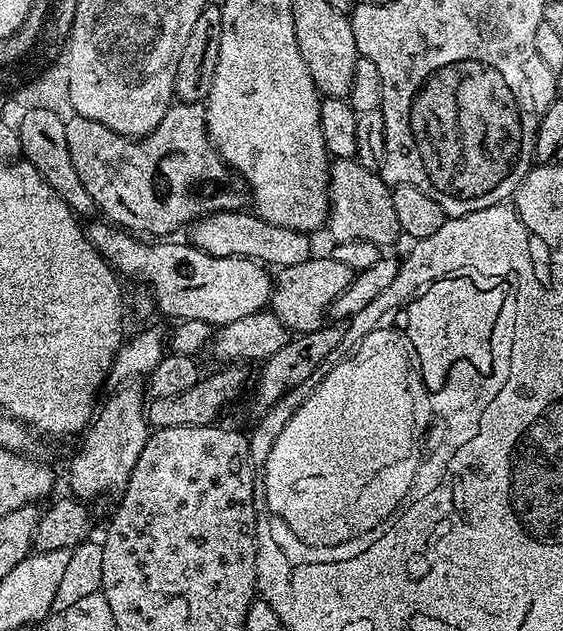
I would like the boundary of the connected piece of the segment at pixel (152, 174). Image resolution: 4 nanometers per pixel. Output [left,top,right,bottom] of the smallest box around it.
[65,102,245,238]

